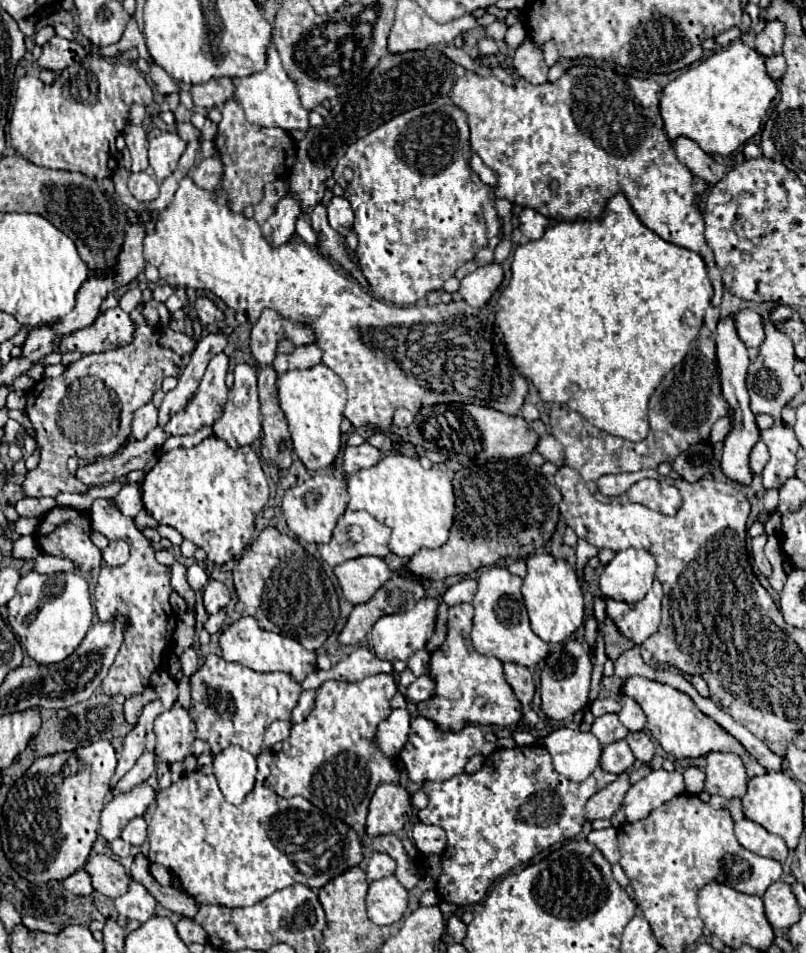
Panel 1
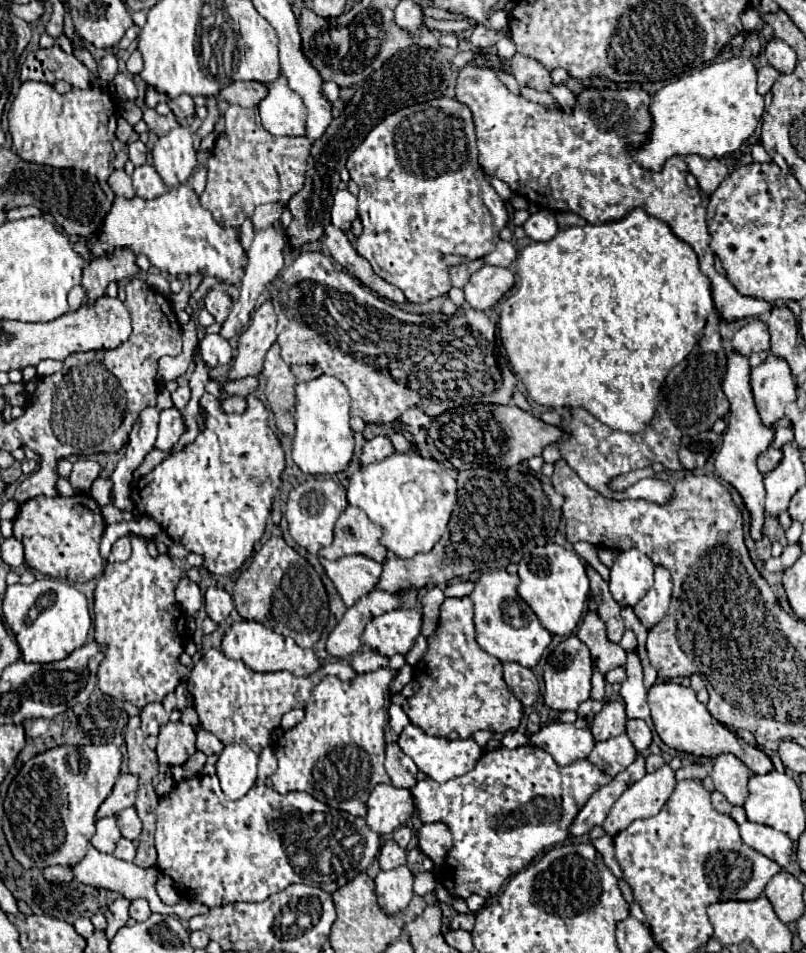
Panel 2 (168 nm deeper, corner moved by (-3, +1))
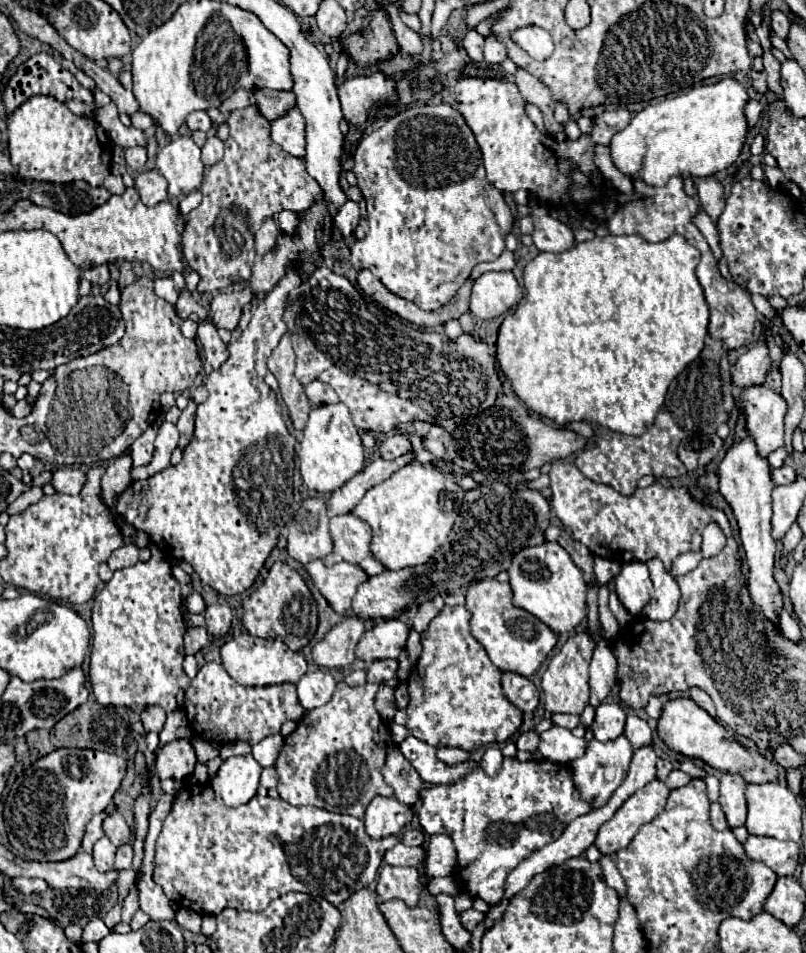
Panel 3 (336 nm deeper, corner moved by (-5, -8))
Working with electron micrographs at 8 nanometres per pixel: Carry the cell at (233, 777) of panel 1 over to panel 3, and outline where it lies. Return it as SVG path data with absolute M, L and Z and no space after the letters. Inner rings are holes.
M251 754L231 756L221 764L219 772L211 780L211 786L225 806L237 808L255 796L261 770L263 768Z

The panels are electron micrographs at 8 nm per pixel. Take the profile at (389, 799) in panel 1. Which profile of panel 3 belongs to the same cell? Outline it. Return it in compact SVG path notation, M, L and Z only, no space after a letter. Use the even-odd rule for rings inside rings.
M375 796L365 810L363 822L365 830L371 838L385 838L391 834L399 834L407 822L411 822L413 812L409 806L397 802L395 798Z

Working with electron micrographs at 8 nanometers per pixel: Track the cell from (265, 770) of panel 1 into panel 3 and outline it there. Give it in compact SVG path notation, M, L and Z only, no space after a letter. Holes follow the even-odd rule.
M271 766L271 768L263 768L263 772L261 772L261 786L263 786L265 790L277 786L277 772L275 772L273 766Z

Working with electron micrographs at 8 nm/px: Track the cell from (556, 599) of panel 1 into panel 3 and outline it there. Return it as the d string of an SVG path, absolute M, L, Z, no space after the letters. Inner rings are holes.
M543 542L541 546L527 546L525 550L519 550L513 556L507 574L513 590L513 604L517 608L531 612L555 634L573 632L585 618L587 584L583 580L583 570L571 560L567 550L561 548L557 542Z

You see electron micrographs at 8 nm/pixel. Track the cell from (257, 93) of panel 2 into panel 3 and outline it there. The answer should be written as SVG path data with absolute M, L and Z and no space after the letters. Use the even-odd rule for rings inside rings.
M269 88L257 90L249 102L257 104L261 114L267 120L281 118L281 114L285 114L285 110L289 110L289 106L295 106L293 92L279 92L279 90L269 90Z

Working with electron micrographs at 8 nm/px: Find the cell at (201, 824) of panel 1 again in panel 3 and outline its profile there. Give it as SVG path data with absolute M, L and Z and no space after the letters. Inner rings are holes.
M197 784L175 796L173 808L163 820L163 830L157 838L153 880L177 906L191 908L201 916L217 916L225 908L261 912L269 902L291 890L321 896L337 906L375 880L383 864L383 854L397 842L399 836L373 840L359 818L333 814L315 806L291 806L281 798L255 796L239 808L227 808L217 800L209 784Z

